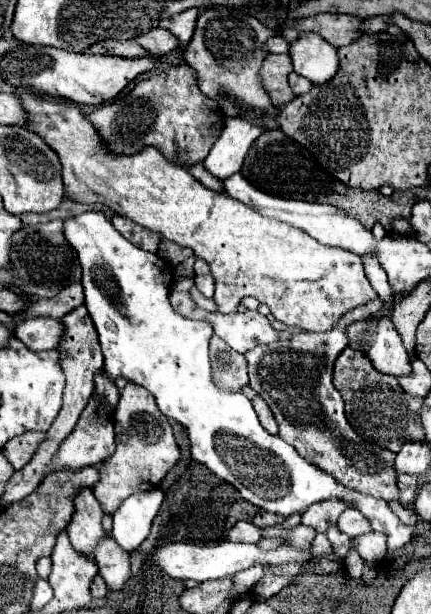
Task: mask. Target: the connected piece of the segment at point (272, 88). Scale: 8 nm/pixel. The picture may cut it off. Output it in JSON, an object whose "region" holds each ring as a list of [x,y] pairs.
{"region":[[[288,52],[284,54],[268,54],[264,58],[262,64],[262,82],[266,92],[270,94],[272,102],[278,106],[288,104],[290,100],[294,100],[294,94],[290,92],[288,86],[288,74],[292,72],[292,60],[288,56]]]}

